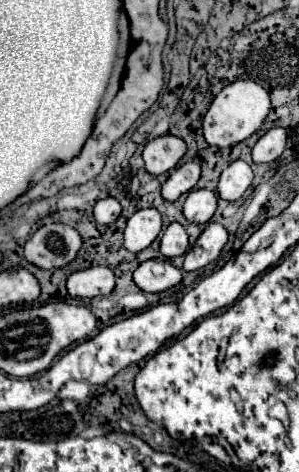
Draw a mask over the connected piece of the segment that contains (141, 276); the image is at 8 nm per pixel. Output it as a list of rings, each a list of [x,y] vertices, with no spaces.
[[[146,260],[134,270],[134,282],[144,292],[164,292],[182,280],[182,270],[170,260]]]

